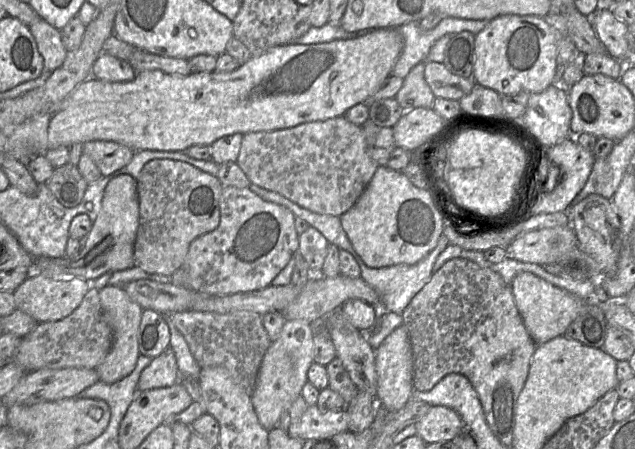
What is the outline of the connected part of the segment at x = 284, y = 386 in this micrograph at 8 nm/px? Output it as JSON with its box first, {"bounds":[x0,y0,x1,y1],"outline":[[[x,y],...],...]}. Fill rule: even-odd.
{"bounds":[251,320,314,430],"outline":[[[286,320],[276,340],[265,353],[251,401],[260,424],[267,430],[277,426],[282,412],[300,395],[308,382],[307,372],[314,362],[313,337],[307,320]]]}

